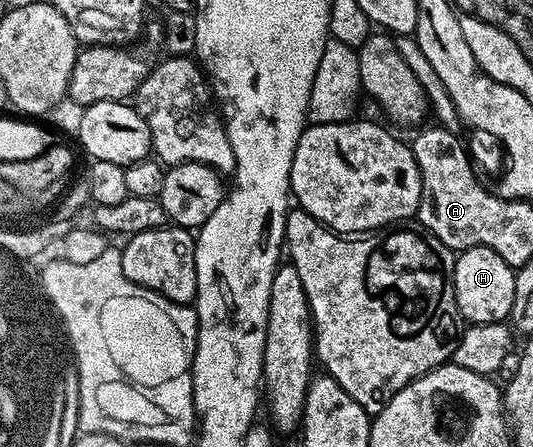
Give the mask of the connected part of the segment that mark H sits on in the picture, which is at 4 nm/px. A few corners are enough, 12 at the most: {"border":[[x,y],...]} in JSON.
{"border":[[463,249],[454,294],[468,324],[507,321],[516,274],[494,250]]}

